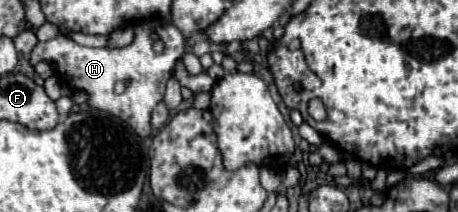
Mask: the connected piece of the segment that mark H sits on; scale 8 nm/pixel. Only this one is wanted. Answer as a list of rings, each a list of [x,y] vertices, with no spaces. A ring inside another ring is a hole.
[[[145,21],[135,25],[135,39],[127,47],[121,47],[121,49],[83,47],[65,35],[57,35],[51,41],[35,45],[35,49],[31,51],[31,63],[35,65],[43,59],[53,61],[55,75],[63,79],[67,85],[71,85],[73,89],[85,91],[89,95],[91,107],[97,107],[101,111],[107,111],[119,117],[121,121],[131,125],[131,129],[139,137],[147,137],[151,135],[151,123],[149,123],[151,111],[159,101],[163,101],[165,85],[173,73],[177,59],[183,55],[183,51],[185,51],[185,45],[183,45],[181,31],[177,31],[175,27],[163,27],[157,21]],[[153,35],[157,35],[161,43],[165,45],[161,53],[155,53],[153,49]],[[117,81],[127,83],[127,89],[121,95],[113,91],[113,85]]]

